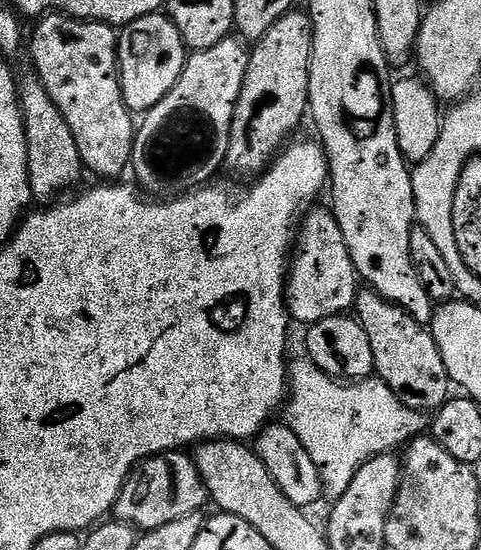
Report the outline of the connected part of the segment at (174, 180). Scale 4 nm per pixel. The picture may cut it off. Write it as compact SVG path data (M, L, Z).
M228 37L212 45L212 49L193 52L176 85L151 111L145 112L146 120L137 124L134 133L130 167L138 178L137 186L147 196L158 201L177 199L207 186L213 180L210 178L225 168L232 117L250 53L251 48L238 37Z

